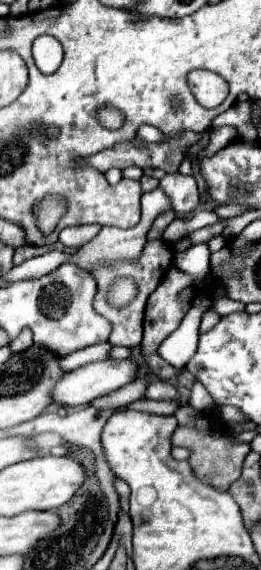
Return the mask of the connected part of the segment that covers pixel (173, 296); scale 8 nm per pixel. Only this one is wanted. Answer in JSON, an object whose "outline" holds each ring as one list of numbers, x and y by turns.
{"outline":[[171,268,171,270,163,276,163,282,157,286,157,290,149,296,147,308,145,308,145,334,143,334,141,350,143,350,145,362,147,362,147,366,151,368,151,372,157,374,159,378,165,378,165,380,179,376,181,370,177,370,177,368,173,368,171,364,167,364,167,362,157,354,157,348,159,348,159,344,161,344,173,330,177,330,177,326,181,324,183,316,185,316,187,310,191,308,189,304,185,304,185,302,179,300,179,292,181,292,183,288,187,288,187,286,193,286,193,278,191,278,189,274,177,270,177,268]]}

